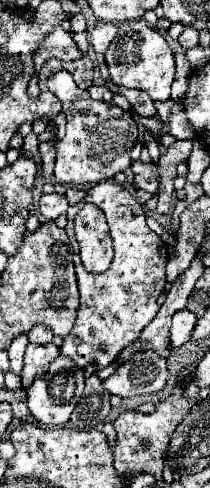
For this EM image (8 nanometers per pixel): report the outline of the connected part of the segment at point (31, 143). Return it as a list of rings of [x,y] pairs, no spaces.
[[[30,133],[28,137],[24,137],[24,145],[22,145],[22,155],[28,155],[30,159],[38,157],[38,139],[34,133]]]

